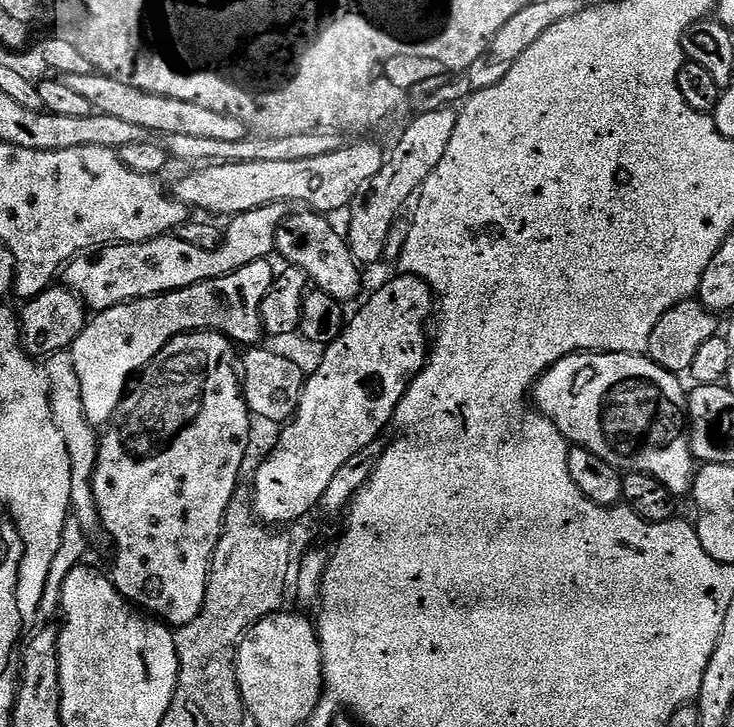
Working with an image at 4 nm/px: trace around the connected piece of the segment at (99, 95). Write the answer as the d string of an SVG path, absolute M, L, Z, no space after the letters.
M95 70L88 74L70 73L62 81L76 94L82 94L96 112L110 114L113 118L131 122L134 126L142 126L149 134L164 132L165 137L190 134L194 138L215 138L221 142L238 142L246 135L243 122L228 113L219 112L198 102L138 90L134 86L126 86L126 82L118 82Z

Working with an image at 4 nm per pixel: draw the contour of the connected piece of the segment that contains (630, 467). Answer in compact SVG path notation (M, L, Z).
M576 352L572 356L564 356L558 362L554 362L554 366L550 366L540 375L539 380L534 385L534 404L544 416L554 422L554 426L558 426L561 434L573 445L582 446L586 450L598 454L598 458L610 462L610 466L619 468L621 473L641 472L642 474L650 474L654 478L658 478L658 482L662 482L662 486L666 486L672 491L673 496L683 498L692 491L692 481L696 478L698 461L692 456L692 438L688 427L688 398L686 388L680 385L680 380L681 377L677 373L658 366L647 354L638 352L590 352L587 354Z

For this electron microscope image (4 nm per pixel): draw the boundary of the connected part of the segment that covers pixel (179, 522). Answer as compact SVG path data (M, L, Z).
M219 330L183 332L181 336L175 336L149 362L147 368L139 373L134 387L125 395L124 401L118 406L118 410L112 415L112 419L108 421L99 437L100 453L92 481L94 482L94 496L100 511L103 531L106 536L108 532L109 538L117 544L116 565L113 566L112 572L110 571L110 579L115 584L116 589L123 594L125 600L145 613L159 618L173 629L194 622L194 618L198 618L198 614L202 610L206 598L208 572L212 568L212 555L218 546L218 538L224 525L226 510L234 498L238 485L241 483L240 471L244 468L244 459L248 456L248 443L252 440L252 423L254 423L254 420L249 413L247 402L244 401L242 376L238 371L238 352L236 356L235 350L237 351L233 341L223 336Z

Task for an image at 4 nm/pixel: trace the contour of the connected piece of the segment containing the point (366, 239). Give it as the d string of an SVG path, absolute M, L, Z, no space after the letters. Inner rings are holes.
M432 106L429 112L416 116L404 128L396 149L390 152L384 165L370 183L367 191L360 191L347 209L348 232L346 239L352 247L352 253L361 265L376 264L385 259L386 238L391 223L405 210L404 203L420 191L420 187L430 178L434 166L442 162L442 154L446 154L446 146L450 146L450 138L454 138L457 109L452 106Z

